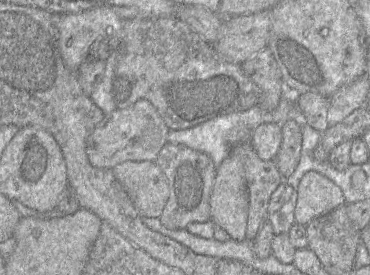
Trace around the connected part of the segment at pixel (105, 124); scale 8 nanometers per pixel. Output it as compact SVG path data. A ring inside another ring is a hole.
M142 99L126 109L116 109L104 116L86 142L89 162L96 168L113 169L126 161L156 161L167 143L170 130L147 100Z

